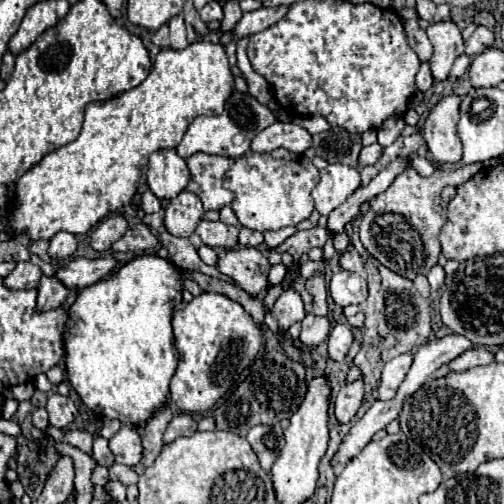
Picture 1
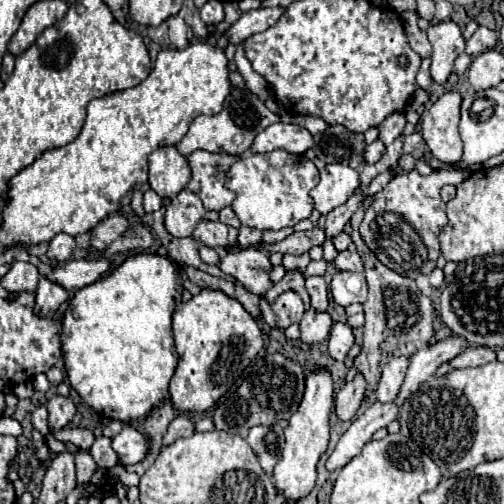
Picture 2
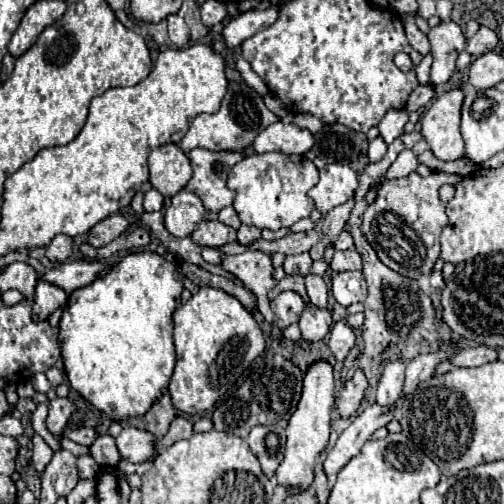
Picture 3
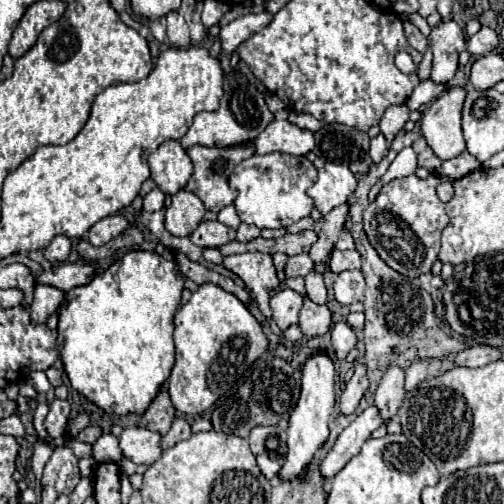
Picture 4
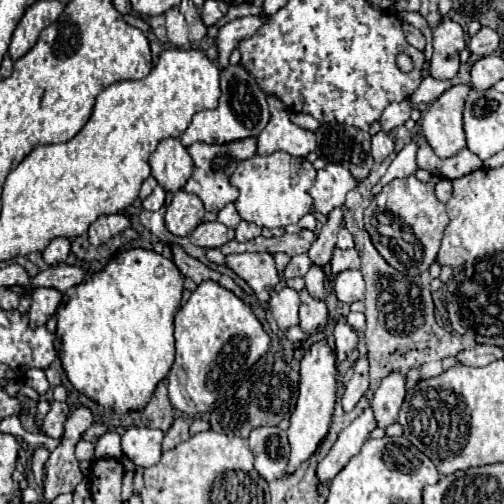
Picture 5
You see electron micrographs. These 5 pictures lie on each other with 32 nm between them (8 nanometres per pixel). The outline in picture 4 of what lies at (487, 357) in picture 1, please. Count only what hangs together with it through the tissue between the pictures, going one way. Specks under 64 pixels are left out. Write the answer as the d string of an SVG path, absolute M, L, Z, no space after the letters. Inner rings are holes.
M474 344L472 348L466 348L462 352L458 352L454 356L454 362L458 366L486 366L494 360L498 360L502 356L502 352L498 348L492 348L492 346L482 346L482 344Z

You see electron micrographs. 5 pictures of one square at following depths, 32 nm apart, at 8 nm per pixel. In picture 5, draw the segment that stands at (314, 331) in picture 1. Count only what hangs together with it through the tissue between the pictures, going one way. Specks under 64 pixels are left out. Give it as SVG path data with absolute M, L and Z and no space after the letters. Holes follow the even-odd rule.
M300 290L300 328L306 334L312 334L314 330L322 328L326 324L326 302L324 300L316 300L308 294L308 290Z

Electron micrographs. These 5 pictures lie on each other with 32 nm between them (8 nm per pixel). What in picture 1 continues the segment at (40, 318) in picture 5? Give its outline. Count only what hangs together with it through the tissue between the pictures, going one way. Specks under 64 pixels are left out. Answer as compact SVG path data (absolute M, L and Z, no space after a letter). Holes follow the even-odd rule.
M42 276L40 286L38 286L36 310L38 312L54 310L54 308L62 306L62 302L66 300L68 294L70 294L70 290L60 280L56 280L54 276Z

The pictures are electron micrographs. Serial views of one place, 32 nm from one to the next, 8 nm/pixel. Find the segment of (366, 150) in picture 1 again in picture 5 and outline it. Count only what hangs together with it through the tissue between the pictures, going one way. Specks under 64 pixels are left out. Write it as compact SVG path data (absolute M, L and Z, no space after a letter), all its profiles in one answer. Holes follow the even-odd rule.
M380 130L372 138L372 158L374 158L374 162L380 164L384 158L388 158L388 154L392 154L392 150L394 150L394 138L388 132Z

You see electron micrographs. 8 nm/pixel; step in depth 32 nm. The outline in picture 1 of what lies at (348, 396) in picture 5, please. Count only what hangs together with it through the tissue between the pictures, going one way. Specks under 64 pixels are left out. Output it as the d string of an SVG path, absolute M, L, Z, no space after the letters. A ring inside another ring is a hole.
M362 378L342 386L342 390L338 392L338 396L334 400L338 422L346 424L354 418L354 414L358 412L360 404L362 404L362 396L364 396L364 380Z

